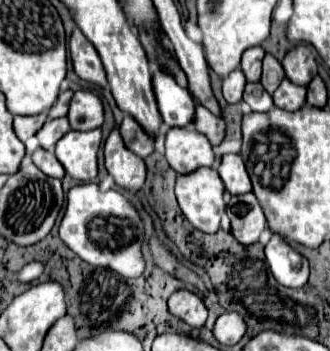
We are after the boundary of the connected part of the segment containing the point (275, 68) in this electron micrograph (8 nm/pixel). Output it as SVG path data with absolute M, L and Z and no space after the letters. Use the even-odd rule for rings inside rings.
M267 54L267 56L263 58L263 76L261 76L263 88L265 88L269 94L273 94L275 88L279 88L279 84L283 82L283 78L285 78L285 72L283 72L281 64L279 64L271 54Z

